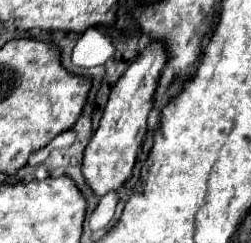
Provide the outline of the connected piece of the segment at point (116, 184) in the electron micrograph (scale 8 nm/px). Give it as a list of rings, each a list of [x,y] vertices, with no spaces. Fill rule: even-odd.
[[[151,41],[149,47],[129,65],[129,69],[111,89],[99,129],[93,133],[83,157],[83,177],[97,199],[105,197],[109,191],[117,193],[133,169],[137,149],[143,143],[147,131],[147,115],[153,107],[153,93],[165,67],[165,55],[167,51],[163,45]]]

